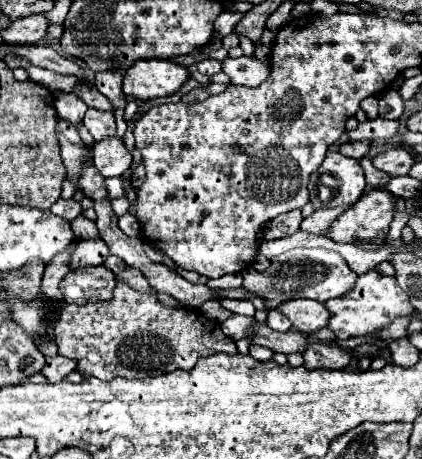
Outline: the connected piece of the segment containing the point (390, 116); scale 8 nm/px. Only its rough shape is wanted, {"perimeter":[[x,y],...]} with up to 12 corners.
{"perimeter":[[388,90],[378,100],[378,116],[398,120],[404,102],[398,92]]}

